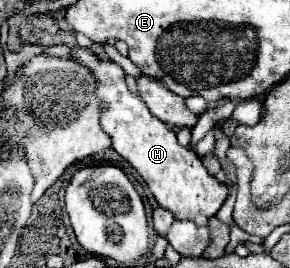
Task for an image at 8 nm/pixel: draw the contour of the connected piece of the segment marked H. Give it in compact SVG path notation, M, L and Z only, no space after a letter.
M85 48L71 52L73 60L87 66L99 82L97 98L109 108L101 112L101 126L113 140L113 150L121 154L147 182L161 208L169 210L177 220L191 220L197 226L207 226L207 220L217 214L229 196L229 186L219 184L201 164L197 154L179 146L173 128L155 118L145 102L133 96L125 84L125 72L115 62L101 62Z

